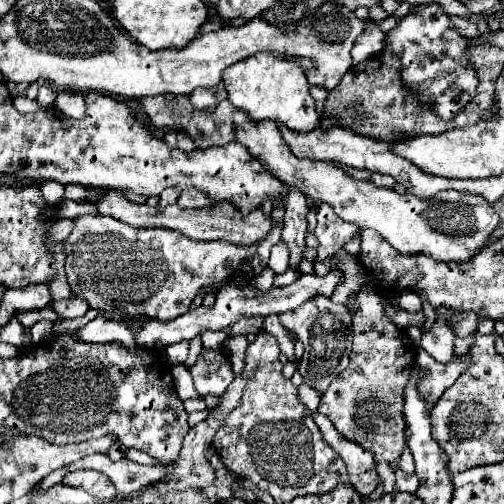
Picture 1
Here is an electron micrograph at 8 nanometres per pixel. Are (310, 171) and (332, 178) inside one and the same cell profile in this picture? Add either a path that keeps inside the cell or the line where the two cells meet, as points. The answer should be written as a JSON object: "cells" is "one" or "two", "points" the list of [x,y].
{"cells":"one","points":[[321,179]]}

